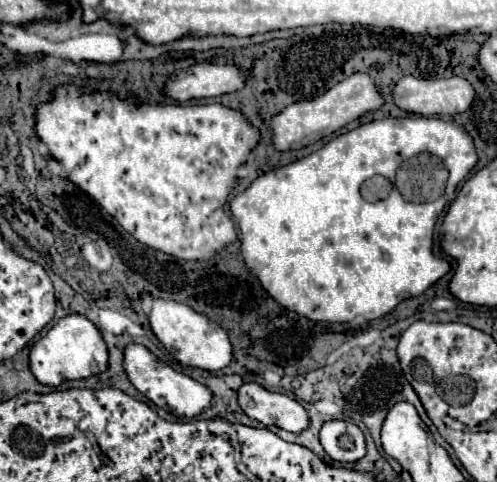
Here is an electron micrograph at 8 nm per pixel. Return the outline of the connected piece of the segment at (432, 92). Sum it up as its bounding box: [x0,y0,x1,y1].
[394,75,476,115]

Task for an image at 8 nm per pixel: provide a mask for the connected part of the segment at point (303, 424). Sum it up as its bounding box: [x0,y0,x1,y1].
[238,383,310,433]

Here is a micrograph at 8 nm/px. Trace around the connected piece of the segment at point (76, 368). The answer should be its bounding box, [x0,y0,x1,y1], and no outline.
[30,315,108,387]

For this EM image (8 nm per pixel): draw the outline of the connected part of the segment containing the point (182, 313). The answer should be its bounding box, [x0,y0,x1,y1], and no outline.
[150,299,232,371]

